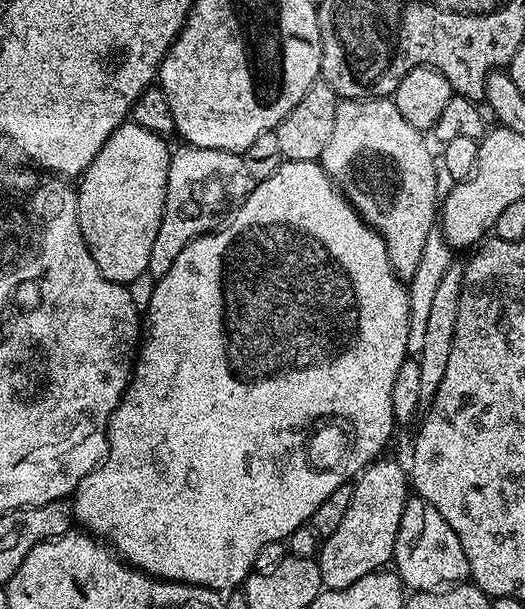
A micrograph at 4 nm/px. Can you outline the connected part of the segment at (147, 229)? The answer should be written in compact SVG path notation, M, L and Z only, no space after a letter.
M124 122L109 134L105 146L97 150L97 158L93 158L78 181L81 234L103 277L115 284L131 286L135 280L131 272L115 272L115 260L131 268L135 260L147 262L151 259L153 242L165 210L172 154L167 143L164 137L145 130L145 126Z

